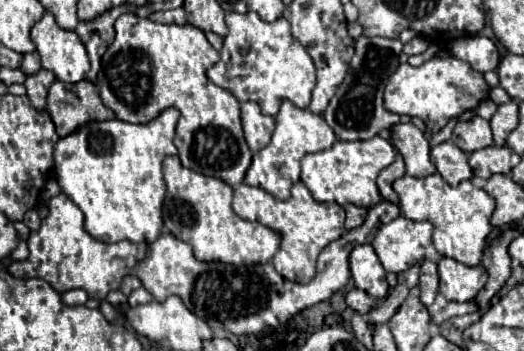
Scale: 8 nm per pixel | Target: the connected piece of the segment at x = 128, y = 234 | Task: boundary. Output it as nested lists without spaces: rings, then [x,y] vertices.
[[[168,107],[168,109],[164,109],[158,117],[154,117],[148,123],[126,123],[126,121],[120,121],[120,119],[88,121],[86,125],[78,127],[74,133],[58,139],[58,143],[54,145],[54,171],[56,171],[56,181],[62,187],[62,191],[82,209],[82,213],[84,213],[84,229],[94,239],[98,239],[102,243],[118,243],[118,241],[124,241],[124,239],[126,241],[132,241],[132,243],[140,243],[140,241],[152,243],[160,235],[160,229],[162,229],[162,201],[164,201],[164,193],[166,193],[166,183],[164,183],[164,175],[162,175],[162,161],[164,161],[166,155],[174,155],[176,153],[176,147],[174,147],[172,139],[174,139],[174,127],[176,127],[178,117],[180,117],[180,111],[176,111],[174,107]]]

